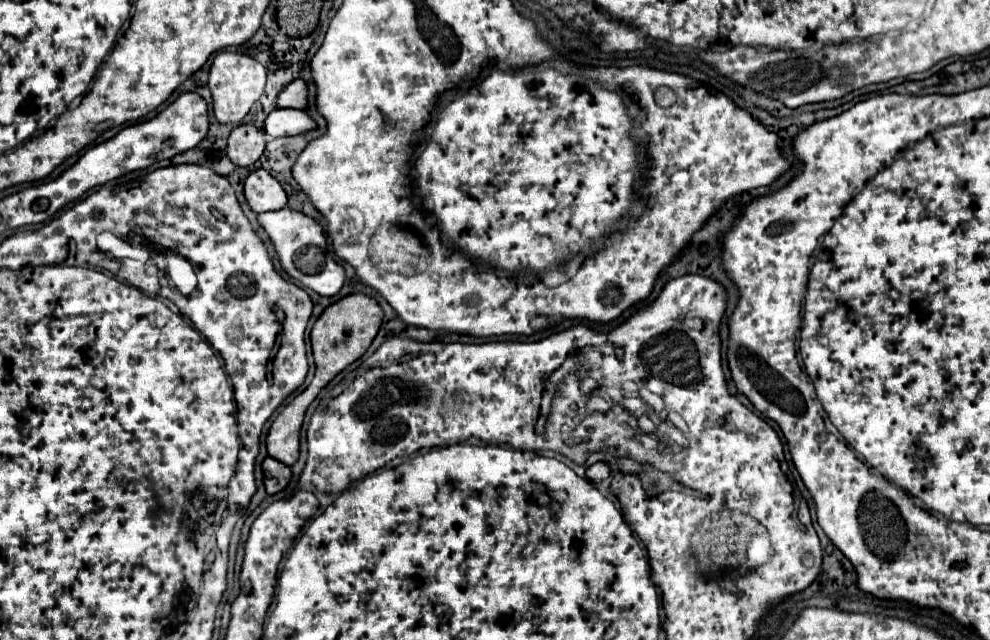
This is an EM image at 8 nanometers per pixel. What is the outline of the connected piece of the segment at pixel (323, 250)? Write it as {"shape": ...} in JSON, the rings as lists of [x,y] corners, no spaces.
{"shape":[[[276,210],[276,212],[262,212],[258,214],[258,224],[268,234],[270,242],[274,244],[274,250],[278,254],[282,270],[286,270],[288,276],[298,280],[302,286],[314,290],[320,296],[334,296],[342,284],[344,284],[344,268],[334,262],[334,258],[328,256],[328,244],[324,230],[308,216],[296,210]]]}

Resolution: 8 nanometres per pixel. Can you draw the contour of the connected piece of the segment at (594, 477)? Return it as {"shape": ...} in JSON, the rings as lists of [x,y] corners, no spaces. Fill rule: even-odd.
{"shape":[[[596,462],[586,469],[585,475],[594,482],[601,481],[604,479],[604,470],[614,470],[614,468],[606,462]]]}

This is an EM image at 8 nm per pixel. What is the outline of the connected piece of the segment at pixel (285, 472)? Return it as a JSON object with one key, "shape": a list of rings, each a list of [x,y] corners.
{"shape":[[[264,458],[262,472],[264,472],[264,486],[268,494],[276,494],[284,490],[286,484],[290,482],[290,468],[274,458]]]}

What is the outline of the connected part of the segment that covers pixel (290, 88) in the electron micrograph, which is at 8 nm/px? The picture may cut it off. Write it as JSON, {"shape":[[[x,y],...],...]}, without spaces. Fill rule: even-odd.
{"shape":[[[292,80],[276,100],[278,108],[306,108],[306,84],[304,80]]]}

